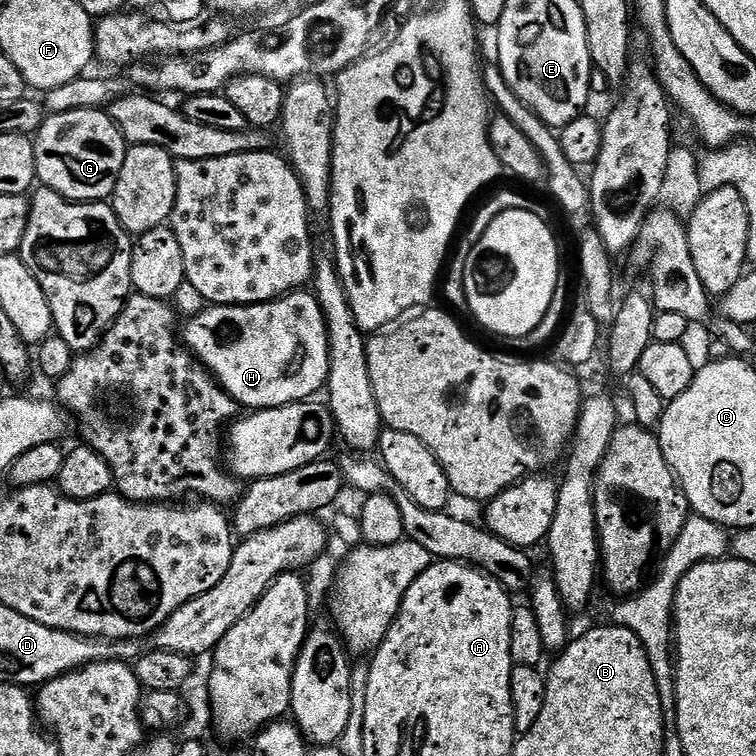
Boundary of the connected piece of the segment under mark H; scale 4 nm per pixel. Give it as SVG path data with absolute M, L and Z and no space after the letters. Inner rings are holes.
M297 290L286 296L280 296L277 300L271 300L265 304L218 304L205 307L205 312L200 312L188 325L182 328L182 344L187 351L191 352L209 372L212 373L217 384L236 401L237 405L246 407L248 410L262 408L281 408L287 404L298 404L313 399L316 391L323 389L328 382L328 336L327 322L315 295L308 290Z

